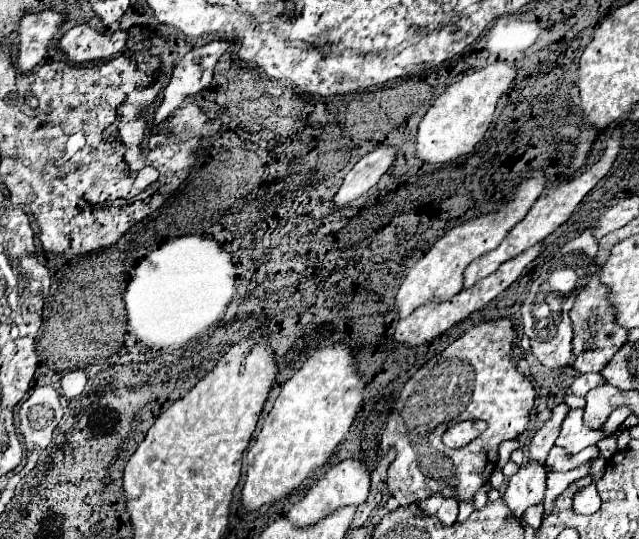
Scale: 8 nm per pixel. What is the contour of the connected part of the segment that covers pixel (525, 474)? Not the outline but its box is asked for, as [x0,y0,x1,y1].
[504,463,546,521]

